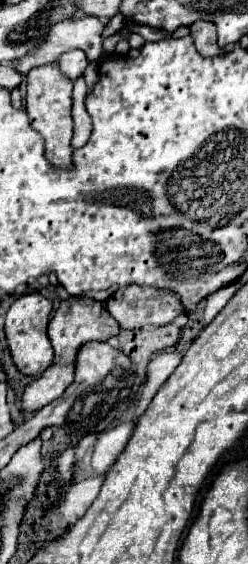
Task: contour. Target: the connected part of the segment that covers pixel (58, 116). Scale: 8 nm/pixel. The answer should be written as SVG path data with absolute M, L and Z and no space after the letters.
M58 60L52 64L44 64L32 68L26 76L28 92L26 92L26 110L30 116L30 124L36 132L40 132L46 140L46 158L54 166L70 166L72 164L72 80L60 72Z

